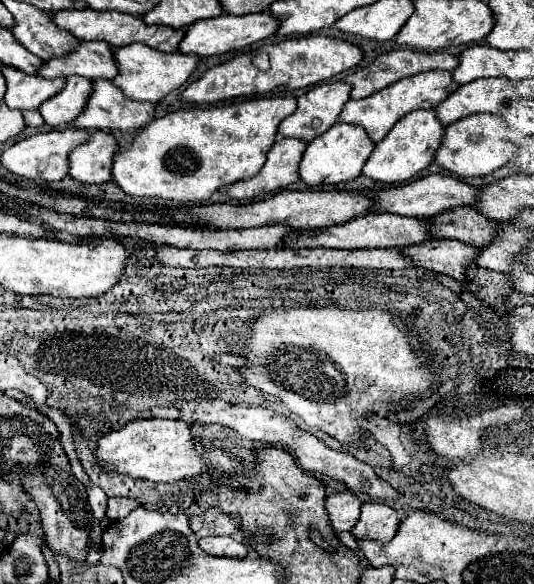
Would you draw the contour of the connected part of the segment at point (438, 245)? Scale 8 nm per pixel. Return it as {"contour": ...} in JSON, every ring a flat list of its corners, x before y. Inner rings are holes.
{"contour":[[430,239,430,243,418,243,418,247,404,247,402,255,408,255,416,267,444,273,462,281,466,269,474,267,478,247,452,239]]}

